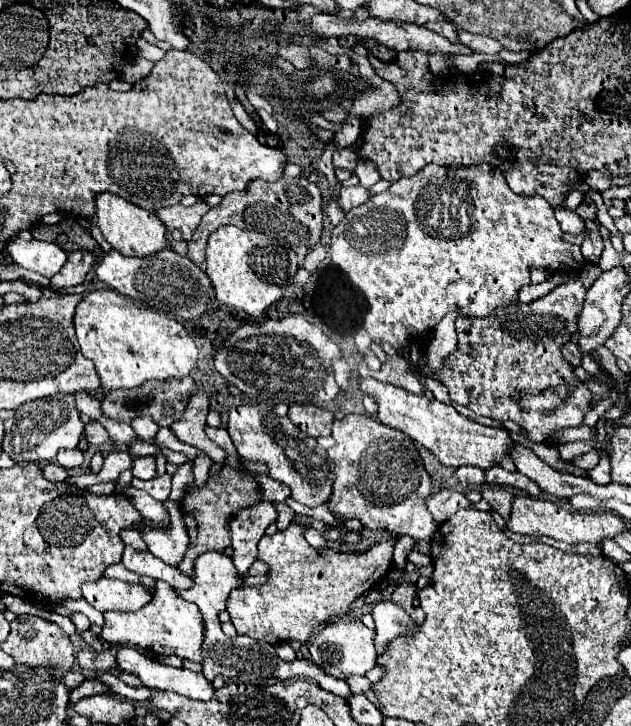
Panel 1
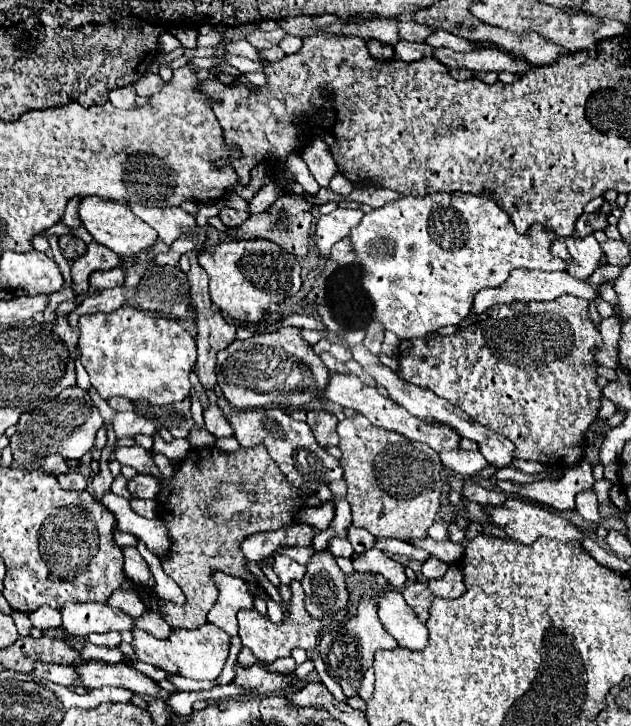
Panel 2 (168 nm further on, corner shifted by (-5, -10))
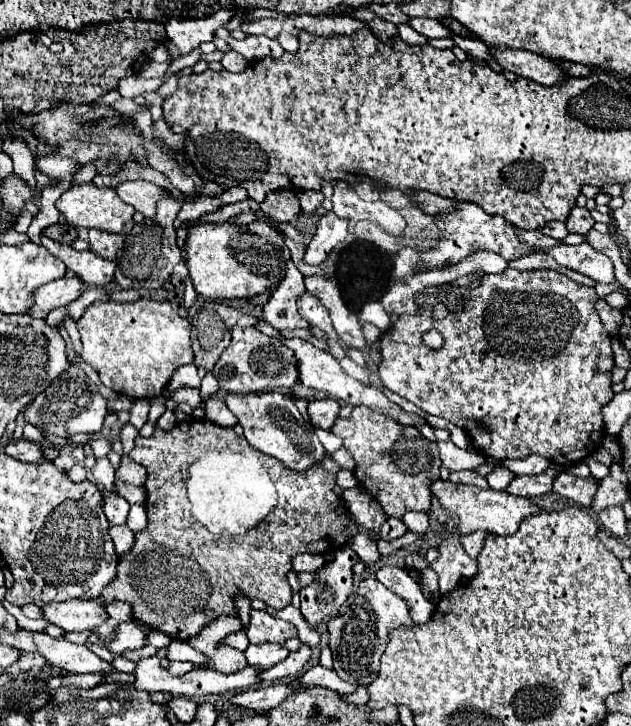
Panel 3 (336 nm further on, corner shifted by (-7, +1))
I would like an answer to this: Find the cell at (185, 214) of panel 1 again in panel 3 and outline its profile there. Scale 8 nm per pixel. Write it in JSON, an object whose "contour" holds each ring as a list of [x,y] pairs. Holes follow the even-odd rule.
{"contour":[[[125,181],[121,185],[115,187],[117,195],[133,205],[145,219],[155,219],[155,209],[157,209],[157,203],[163,199],[163,197],[169,197],[171,191],[169,189],[163,189],[155,183],[149,183],[149,181]]]}

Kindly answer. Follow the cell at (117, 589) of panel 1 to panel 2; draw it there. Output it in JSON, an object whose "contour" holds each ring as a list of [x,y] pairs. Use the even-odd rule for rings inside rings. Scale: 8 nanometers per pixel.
{"contour":[[[87,602],[87,604],[65,604],[61,608],[61,628],[71,636],[89,636],[93,632],[123,632],[133,628],[133,618],[121,610],[115,610],[107,604]]]}

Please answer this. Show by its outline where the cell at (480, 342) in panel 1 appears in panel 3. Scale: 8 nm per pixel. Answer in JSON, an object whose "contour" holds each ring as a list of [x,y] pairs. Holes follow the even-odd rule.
{"contour":[[[507,267],[503,273],[499,275],[485,275],[485,279],[481,283],[473,281],[473,275],[461,277],[457,281],[453,281],[457,295],[461,295],[465,301],[465,309],[459,313],[451,313],[449,307],[449,315],[441,321],[437,319],[429,319],[429,307],[419,307],[417,315],[401,315],[399,321],[381,335],[379,339],[379,351],[381,351],[381,365],[379,365],[379,377],[383,381],[383,385],[387,389],[391,389],[393,393],[405,397],[407,401],[415,403],[419,409],[445,417],[447,421],[459,425],[459,427],[469,427],[465,429],[467,435],[471,437],[471,441],[481,449],[481,453],[493,457],[493,459],[525,459],[533,453],[549,459],[551,463],[557,463],[561,467],[569,467],[575,465],[583,459],[587,459],[589,455],[593,455],[603,441],[605,429],[603,429],[603,421],[601,421],[601,409],[613,399],[613,391],[611,391],[611,369],[613,369],[613,351],[609,345],[609,333],[605,331],[597,311],[595,311],[595,301],[599,299],[593,287],[575,283],[573,279],[569,279],[567,275],[559,273],[559,271],[551,271],[551,269],[535,269],[535,271],[517,271]],[[429,329],[437,329],[443,335],[443,347],[441,349],[431,349],[423,343],[423,335]],[[475,421],[483,421],[489,427],[489,433],[483,433],[481,429],[473,429]]]}

